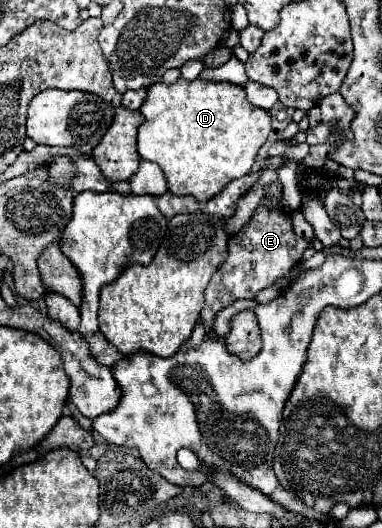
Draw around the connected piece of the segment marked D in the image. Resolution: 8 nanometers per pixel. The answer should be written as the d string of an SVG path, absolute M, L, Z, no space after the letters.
M226 81L156 83L148 89L140 113L146 117L138 129L140 157L160 165L174 195L192 195L198 203L206 203L226 183L250 173L254 157L270 133L268 111L248 103L244 87Z

